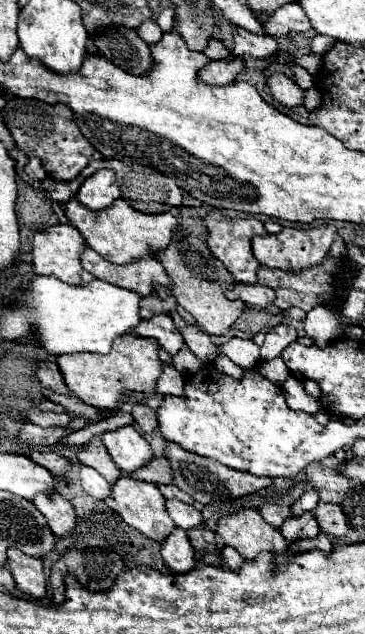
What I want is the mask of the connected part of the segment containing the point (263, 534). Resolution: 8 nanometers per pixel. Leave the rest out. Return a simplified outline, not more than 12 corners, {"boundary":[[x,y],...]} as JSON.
{"boundary":[[255,508],[217,522],[225,544],[253,560],[289,548]]}

